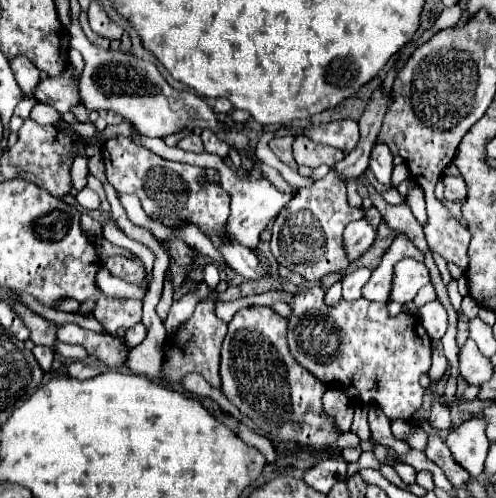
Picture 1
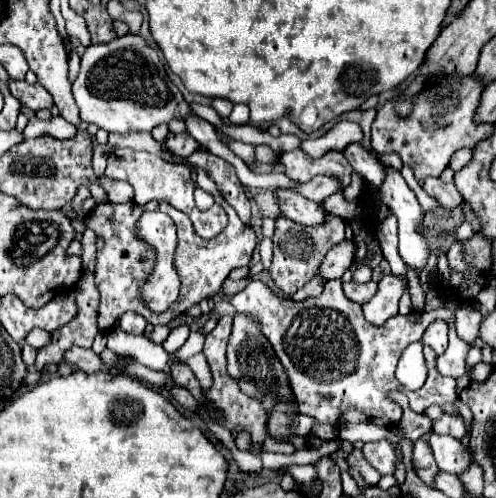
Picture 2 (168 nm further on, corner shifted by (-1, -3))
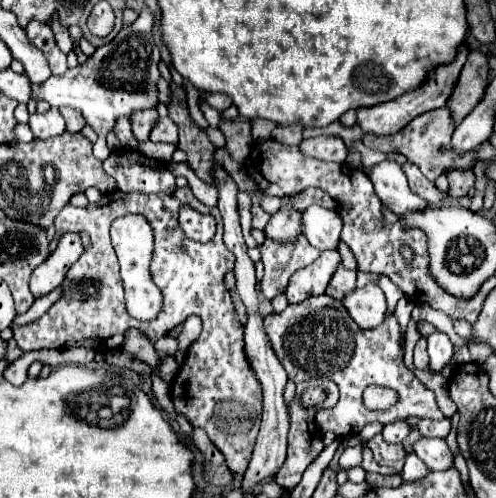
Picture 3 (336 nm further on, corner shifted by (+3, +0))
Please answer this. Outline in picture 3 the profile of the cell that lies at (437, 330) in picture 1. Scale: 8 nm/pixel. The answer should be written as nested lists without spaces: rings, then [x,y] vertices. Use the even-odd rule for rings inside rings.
[[[431,333],[427,337],[427,353],[429,353],[429,371],[441,373],[453,357],[453,345],[445,333]]]

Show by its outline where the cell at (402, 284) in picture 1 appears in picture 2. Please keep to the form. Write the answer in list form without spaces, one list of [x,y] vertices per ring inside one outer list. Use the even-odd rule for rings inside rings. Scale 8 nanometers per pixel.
[[[391,272],[385,274],[379,280],[377,294],[367,304],[363,304],[365,318],[371,324],[381,326],[387,318],[397,314],[397,304],[399,304],[405,290],[407,290],[407,282],[401,276],[395,276]]]

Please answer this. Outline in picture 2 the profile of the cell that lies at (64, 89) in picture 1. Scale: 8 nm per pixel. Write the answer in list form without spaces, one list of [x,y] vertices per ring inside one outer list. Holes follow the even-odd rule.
[[[9,82],[9,90],[11,94],[25,106],[29,106],[31,110],[43,110],[43,108],[51,108],[53,106],[53,98],[51,94],[41,86],[41,84],[27,84],[23,82]]]

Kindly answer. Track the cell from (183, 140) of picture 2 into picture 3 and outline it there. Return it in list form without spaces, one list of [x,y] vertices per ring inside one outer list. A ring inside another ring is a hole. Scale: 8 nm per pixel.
[[[159,117],[157,123],[151,129],[149,139],[153,143],[165,141],[165,143],[177,143],[177,125],[171,121],[171,117]]]

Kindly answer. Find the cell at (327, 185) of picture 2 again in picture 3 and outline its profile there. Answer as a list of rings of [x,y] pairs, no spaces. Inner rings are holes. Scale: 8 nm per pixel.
[[[289,207],[281,209],[279,213],[275,213],[265,229],[265,235],[269,239],[275,241],[287,241],[293,243],[299,235],[303,235],[303,223],[301,223],[301,215]]]

